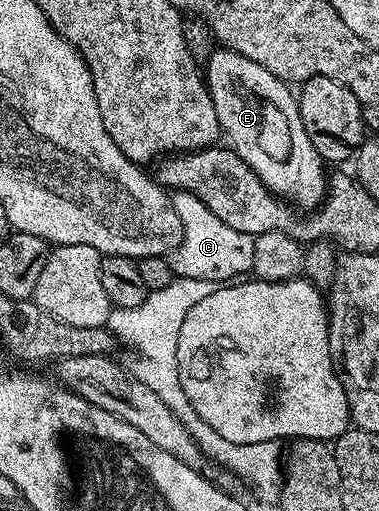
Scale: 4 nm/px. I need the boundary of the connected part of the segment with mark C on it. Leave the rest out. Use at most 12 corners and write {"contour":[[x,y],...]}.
{"contour":[[188,191],[172,199],[177,278],[230,281],[228,225]]}

